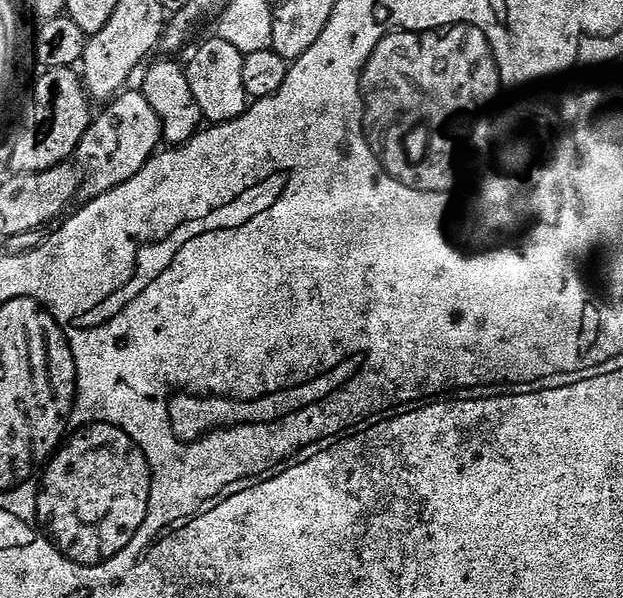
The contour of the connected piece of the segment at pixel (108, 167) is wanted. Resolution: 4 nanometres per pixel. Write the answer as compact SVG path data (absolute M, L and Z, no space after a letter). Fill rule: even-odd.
M127 89L103 108L86 134L82 134L82 142L78 142L74 157L75 163L82 166L82 198L85 203L128 182L155 155L163 141L160 119L143 91Z

